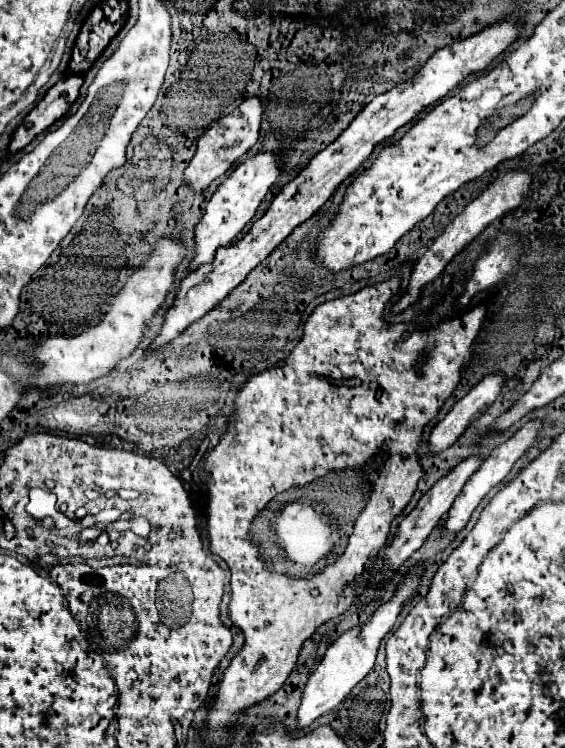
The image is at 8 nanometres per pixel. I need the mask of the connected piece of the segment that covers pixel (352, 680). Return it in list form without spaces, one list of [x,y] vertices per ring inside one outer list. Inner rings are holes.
[[[415,567],[415,569],[411,571],[411,575],[405,577],[403,583],[397,587],[395,597],[393,597],[389,603],[383,603],[383,605],[371,615],[369,623],[365,623],[365,625],[357,631],[357,635],[355,635],[355,629],[351,629],[351,631],[343,633],[343,635],[327,649],[325,657],[321,659],[319,667],[311,673],[311,677],[309,677],[305,689],[303,689],[303,699],[301,699],[301,705],[299,705],[299,711],[297,711],[297,729],[309,727],[317,717],[333,711],[333,709],[349,695],[349,691],[373,669],[379,643],[381,643],[381,639],[385,637],[385,633],[391,631],[391,627],[395,625],[397,615],[399,615],[401,609],[403,609],[403,603],[417,593],[417,585],[419,585],[421,573],[423,573],[423,569],[421,569],[421,567]]]

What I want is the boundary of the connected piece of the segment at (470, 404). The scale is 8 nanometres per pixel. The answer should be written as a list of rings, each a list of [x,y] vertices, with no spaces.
[[[489,375],[485,377],[481,383],[477,383],[463,399],[459,399],[453,409],[445,415],[445,419],[441,419],[431,435],[429,435],[429,447],[427,453],[429,455],[437,455],[441,451],[445,451],[447,447],[451,447],[461,433],[483,415],[483,411],[497,399],[497,395],[501,393],[503,387],[503,377],[501,375]]]

